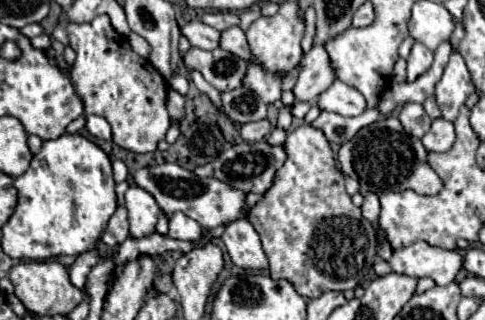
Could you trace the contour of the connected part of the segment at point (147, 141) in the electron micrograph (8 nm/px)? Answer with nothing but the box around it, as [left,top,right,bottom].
[66,16,170,154]

